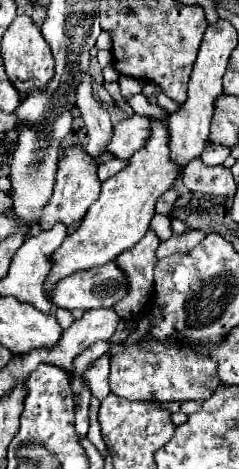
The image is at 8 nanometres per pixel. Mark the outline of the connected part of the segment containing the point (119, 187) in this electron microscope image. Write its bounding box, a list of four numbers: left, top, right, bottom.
[45,119,181,297]

